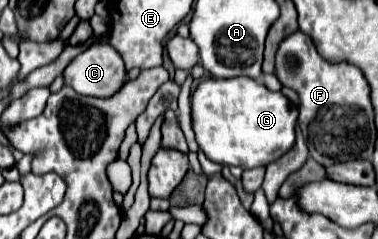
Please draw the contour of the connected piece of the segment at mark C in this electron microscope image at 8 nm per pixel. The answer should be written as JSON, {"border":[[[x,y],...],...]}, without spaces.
{"border":[[[97,42],[77,54],[63,70],[65,86],[71,86],[83,96],[107,98],[113,96],[125,82],[123,58],[107,42]]]}

